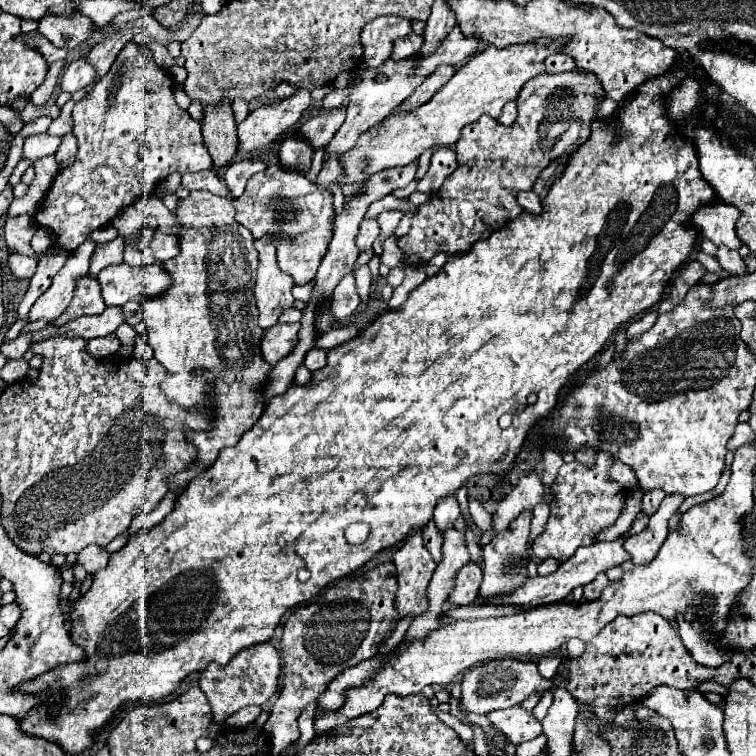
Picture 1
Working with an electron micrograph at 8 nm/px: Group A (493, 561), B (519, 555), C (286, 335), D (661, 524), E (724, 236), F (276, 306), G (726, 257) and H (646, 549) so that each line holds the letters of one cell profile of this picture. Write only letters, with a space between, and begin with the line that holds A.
A B
C
D H
E
F
G

